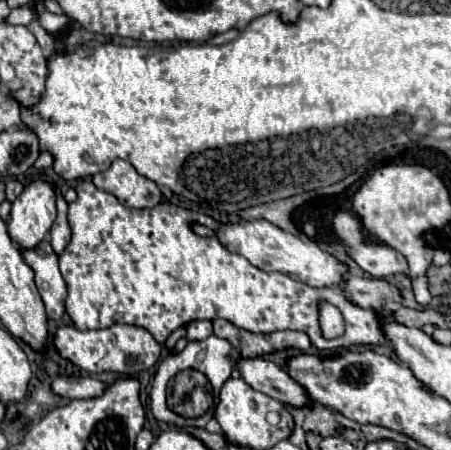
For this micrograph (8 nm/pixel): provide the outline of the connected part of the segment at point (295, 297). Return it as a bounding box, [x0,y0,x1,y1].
[59,180,389,350]

